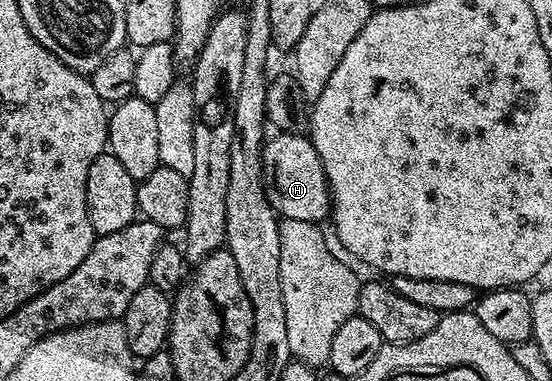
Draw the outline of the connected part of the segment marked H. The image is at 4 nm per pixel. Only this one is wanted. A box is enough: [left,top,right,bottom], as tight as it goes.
[261,133,331,224]

